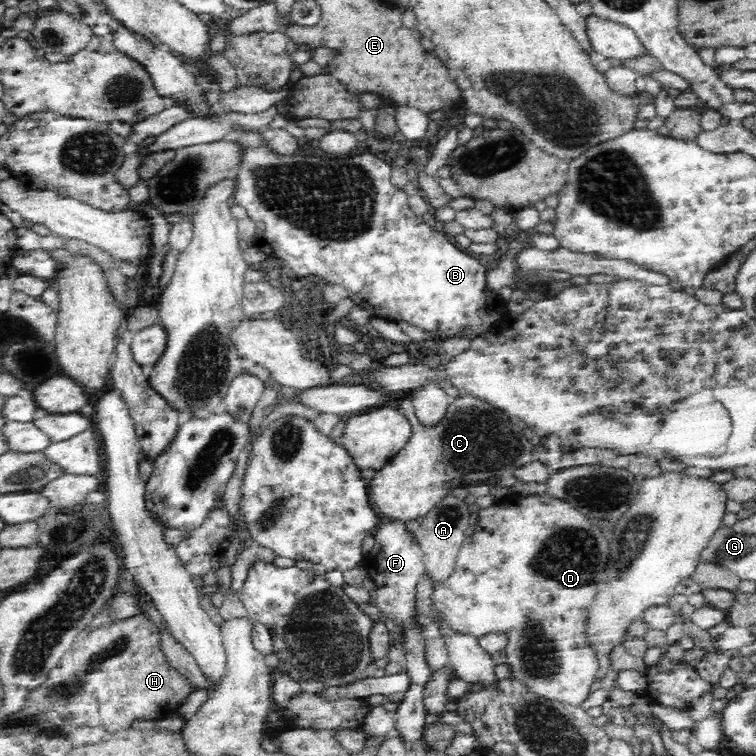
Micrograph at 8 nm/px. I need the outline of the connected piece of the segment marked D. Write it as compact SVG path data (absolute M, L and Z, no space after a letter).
M548 493L541 495L516 496L511 495L496 504L489 504L477 511L479 521L475 525L475 531L464 539L460 552L456 558L455 570L447 582L433 584L431 595L431 610L442 613L444 619L450 621L452 628L466 634L472 634L478 638L487 632L506 631L508 642L505 646L507 660L512 665L512 675L521 683L532 689L532 692L552 700L562 701L572 706L579 706L588 698L588 694L597 686L596 673L598 661L595 660L595 652L585 642L585 608L593 601L598 590L598 583L604 576L604 568L609 558L609 541L595 520L582 514L582 511L574 508L570 503L550 496Z

